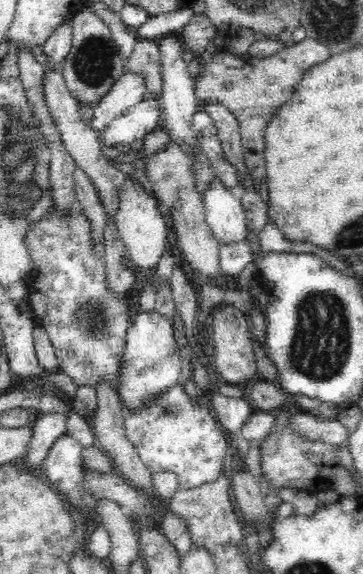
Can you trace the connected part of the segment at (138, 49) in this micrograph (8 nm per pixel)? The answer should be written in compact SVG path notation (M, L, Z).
M142 40L134 44L132 54L125 61L126 73L134 72L145 77L148 100L162 102L163 79L160 74L160 47L156 40Z

